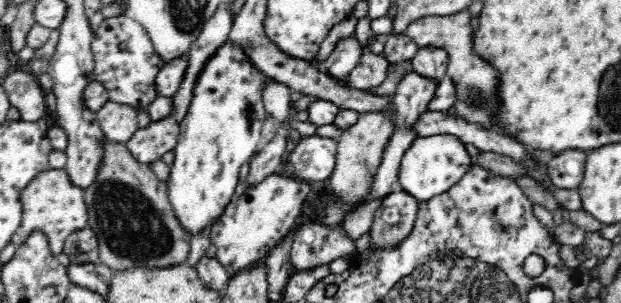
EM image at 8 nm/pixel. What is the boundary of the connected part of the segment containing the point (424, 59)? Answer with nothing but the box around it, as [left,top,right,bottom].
[410,46,450,84]

